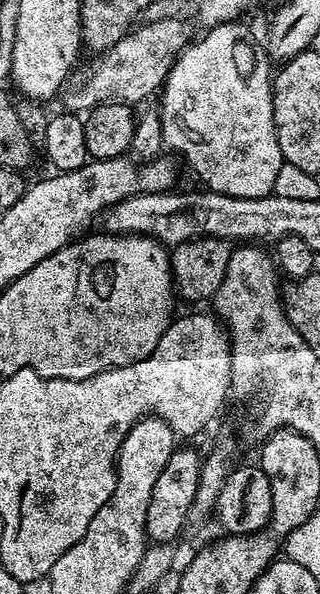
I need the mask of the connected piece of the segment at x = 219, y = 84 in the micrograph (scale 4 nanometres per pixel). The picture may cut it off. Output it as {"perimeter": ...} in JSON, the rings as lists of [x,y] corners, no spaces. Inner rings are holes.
{"perimeter":[[[238,21],[223,22],[203,32],[196,42],[188,41],[166,71],[157,103],[159,128],[168,151],[183,150],[189,161],[199,162],[200,183],[206,189],[242,198],[265,198],[272,193],[277,172],[284,164],[273,120],[273,70],[259,59],[250,32],[239,25]]]}

